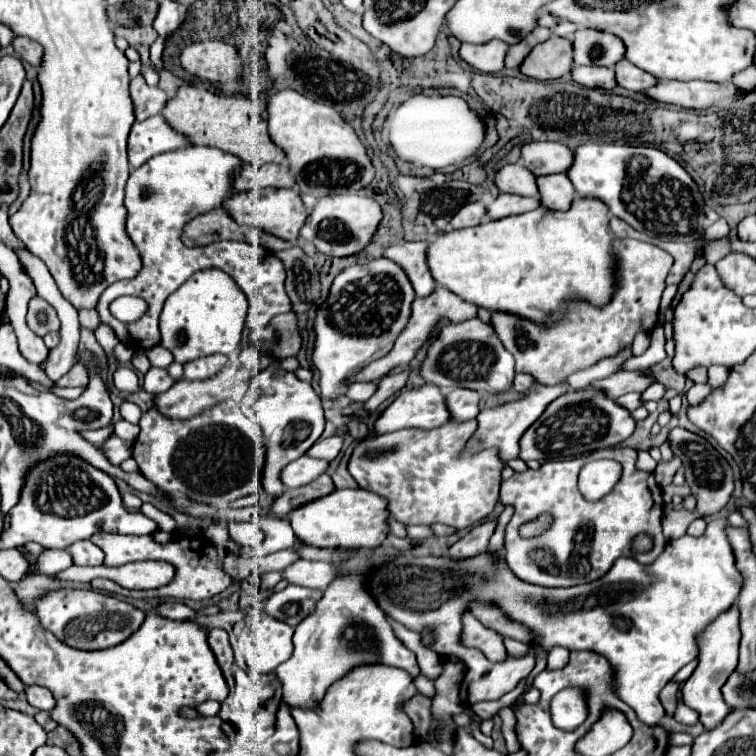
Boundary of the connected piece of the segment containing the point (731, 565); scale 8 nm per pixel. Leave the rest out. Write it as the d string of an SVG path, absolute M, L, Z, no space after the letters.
M713 519L703 537L685 535L669 541L665 551L651 565L621 557L605 577L567 589L547 589L517 581L517 577L509 573L505 559L491 553L483 553L469 561L401 553L375 567L367 577L367 587L383 613L407 629L417 631L425 625L437 625L437 649L433 651L441 657L455 653L467 665L459 694L463 702L473 705L479 701L501 699L515 689L536 664L532 642L528 651L527 644L503 639L465 611L465 601L469 601L469 597L485 597L487 601L497 601L509 617L525 621L535 635L541 635L541 643L547 651L561 645L569 651L587 649L607 657L615 671L615 695L637 713L641 723L657 725L665 715L665 709L659 703L659 691L683 665L699 655L699 633L705 625L711 625L713 619L733 607L741 593L743 575L735 567L735 555L725 533L727 525L727 519Z

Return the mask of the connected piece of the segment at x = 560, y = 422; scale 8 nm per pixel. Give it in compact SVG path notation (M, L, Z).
M579 389L565 393L551 401L543 415L523 433L519 439L519 459L567 459L577 455L589 455L597 449L615 447L623 443L635 429L635 421L627 409L617 405L613 399L607 399L595 389Z

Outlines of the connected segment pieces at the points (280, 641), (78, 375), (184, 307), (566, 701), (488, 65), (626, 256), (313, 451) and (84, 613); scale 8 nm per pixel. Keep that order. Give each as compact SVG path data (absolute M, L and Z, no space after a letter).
M261 617L261 621L251 627L251 641L245 645L245 659L251 673L273 673L281 663L293 655L293 627L283 621L273 621L271 617Z
M73 365L69 369L69 373L65 373L57 383L55 387L81 387L81 385L87 385L89 383L89 377L87 377L87 369L83 365Z
M221 269L197 271L165 301L161 313L161 345L167 347L181 365L205 355L229 355L239 347L245 315L245 293L241 293L237 283L227 273Z
M566 688L553 697L550 711L555 727L573 731L587 719L587 693L583 689Z
M493 39L481 45L475 43L463 43L459 49L459 55L463 61L467 61L471 67L483 73L499 73L505 67L505 55L509 45L505 41Z
M617 239L615 249L619 257L619 287L607 307L593 309L591 305L571 301L567 305L567 311L549 329L537 329L537 325L533 325L531 321L521 321L521 317L511 317L509 313L493 313L493 329L501 339L503 347L515 357L515 373L527 373L533 377L535 383L541 385L557 385L563 383L571 373L591 367L605 357L615 357L623 349L629 349L637 333L651 333L655 329L661 293L665 289L665 277L673 265L673 257L651 243L635 239Z
M329 437L329 439L319 439L309 451L307 455L311 457L321 457L321 459L327 459L327 461L333 461L339 451L343 447L343 437Z
M59 589L37 599L37 617L59 641L77 649L107 649L125 641L145 619L145 613L127 601L103 595L93 589Z

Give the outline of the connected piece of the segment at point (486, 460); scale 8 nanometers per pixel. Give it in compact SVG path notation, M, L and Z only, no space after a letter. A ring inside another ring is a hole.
M475 419L469 421L469 433L463 433L463 425L447 423L431 431L401 429L389 435L373 435L355 447L349 473L361 489L385 497L391 515L405 525L445 523L457 529L471 527L483 521L499 501L503 469L503 461L497 461L493 449L475 455L461 451L473 429L477 429Z

